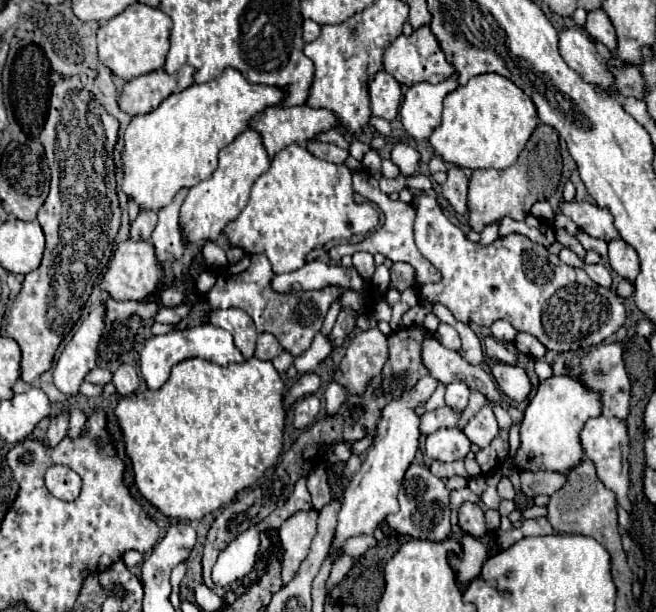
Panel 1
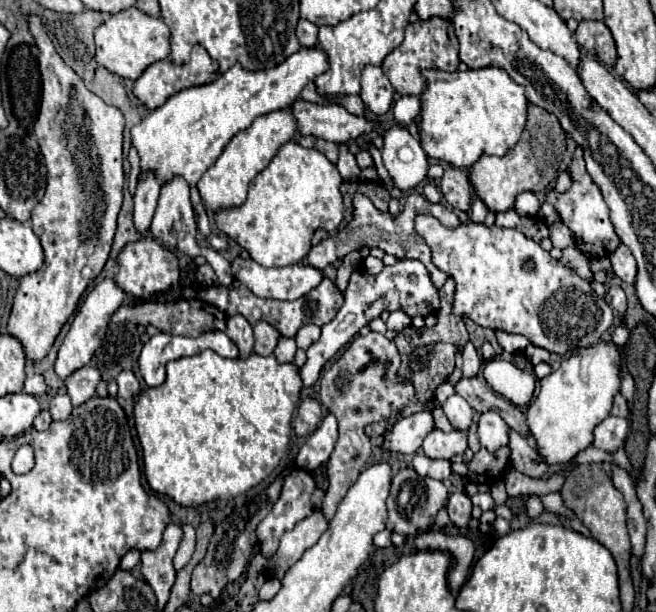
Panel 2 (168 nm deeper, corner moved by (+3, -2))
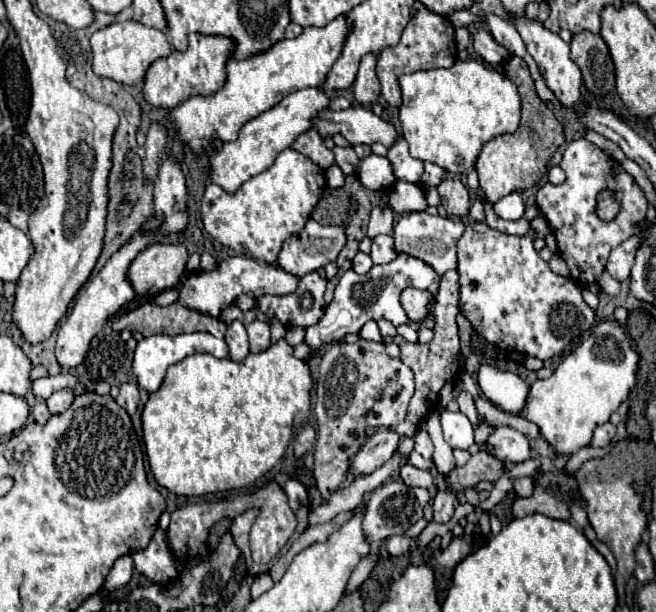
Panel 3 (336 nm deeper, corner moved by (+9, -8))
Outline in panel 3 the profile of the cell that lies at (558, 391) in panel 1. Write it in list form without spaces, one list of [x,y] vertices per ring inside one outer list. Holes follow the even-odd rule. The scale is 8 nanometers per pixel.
[[[604,320],[590,332],[590,338],[586,338],[572,354],[568,354],[562,364],[554,370],[554,374],[546,380],[536,380],[530,386],[528,400],[526,400],[526,418],[534,422],[540,428],[540,436],[554,448],[558,456],[574,454],[580,448],[588,446],[592,440],[592,432],[608,422],[614,410],[622,402],[628,400],[630,388],[636,384],[636,366],[638,366],[638,354],[630,348],[628,336],[624,332],[624,326],[620,326],[614,320]]]

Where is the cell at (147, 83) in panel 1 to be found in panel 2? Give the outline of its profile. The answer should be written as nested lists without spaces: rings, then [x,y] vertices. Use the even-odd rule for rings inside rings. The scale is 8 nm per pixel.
[[[196,44],[194,46],[194,52],[192,52],[192,60],[188,64],[174,64],[170,58],[166,60],[160,60],[160,62],[154,62],[150,64],[142,76],[134,82],[134,96],[148,108],[148,110],[154,110],[158,106],[162,106],[170,96],[178,94],[180,90],[184,88],[190,88],[190,86],[200,86],[200,84],[210,84],[212,80],[216,80],[220,76],[218,72],[218,64],[210,58],[210,54],[206,52],[204,46]]]

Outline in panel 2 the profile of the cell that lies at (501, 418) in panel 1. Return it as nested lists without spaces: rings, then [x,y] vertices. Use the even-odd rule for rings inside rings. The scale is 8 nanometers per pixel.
[[[510,432],[510,450],[512,450],[510,460],[512,460],[514,470],[518,470],[530,478],[540,478],[548,472],[548,468],[550,468],[548,462],[518,432]]]

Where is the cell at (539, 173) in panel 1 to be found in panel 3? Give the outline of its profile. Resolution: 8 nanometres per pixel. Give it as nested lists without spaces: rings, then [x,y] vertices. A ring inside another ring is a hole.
[[[512,56],[512,58],[506,60],[504,72],[518,86],[518,92],[524,98],[522,100],[522,120],[520,120],[520,126],[518,126],[516,132],[504,134],[504,136],[498,136],[498,138],[490,140],[482,148],[482,152],[480,152],[478,160],[476,160],[480,190],[484,192],[484,198],[490,204],[496,204],[496,200],[504,198],[510,192],[528,190],[528,188],[536,186],[540,182],[542,174],[546,174],[550,158],[554,156],[558,146],[564,142],[562,126],[554,118],[552,110],[538,98],[526,62],[522,58],[518,58],[518,56]]]

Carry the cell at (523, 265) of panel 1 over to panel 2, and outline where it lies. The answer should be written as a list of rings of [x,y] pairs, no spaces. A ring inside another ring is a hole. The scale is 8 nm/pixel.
[[[418,216],[416,230],[432,248],[432,260],[448,276],[456,280],[454,294],[454,314],[468,316],[476,324],[492,330],[504,330],[510,334],[526,336],[534,346],[540,346],[548,352],[564,356],[568,350],[586,348],[600,340],[614,320],[612,308],[604,298],[598,298],[590,288],[588,280],[582,280],[574,270],[564,266],[560,260],[554,260],[538,242],[526,238],[522,232],[500,226],[484,226],[476,222],[460,224],[456,230],[442,226],[432,216]]]

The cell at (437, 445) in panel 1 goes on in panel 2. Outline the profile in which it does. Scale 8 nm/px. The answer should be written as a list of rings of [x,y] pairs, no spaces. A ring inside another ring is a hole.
[[[432,430],[424,442],[422,442],[422,450],[428,458],[444,458],[450,460],[456,454],[464,454],[466,446],[468,446],[468,434],[462,432],[442,432],[442,430]]]

